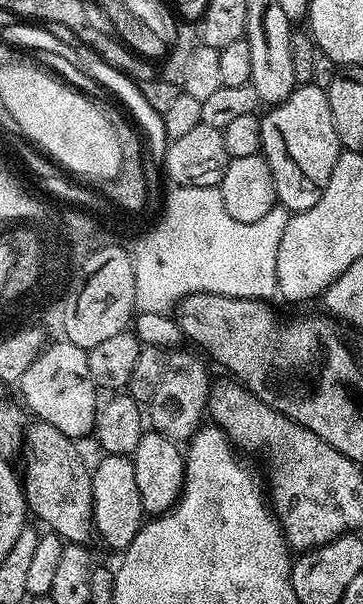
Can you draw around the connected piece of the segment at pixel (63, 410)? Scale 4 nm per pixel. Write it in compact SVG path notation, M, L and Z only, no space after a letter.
M67 341L49 342L44 352L34 357L30 369L22 373L18 390L23 406L39 422L54 425L54 429L66 433L66 437L73 441L80 441L83 435L93 434L98 410L98 388L90 377L90 361L85 348Z

